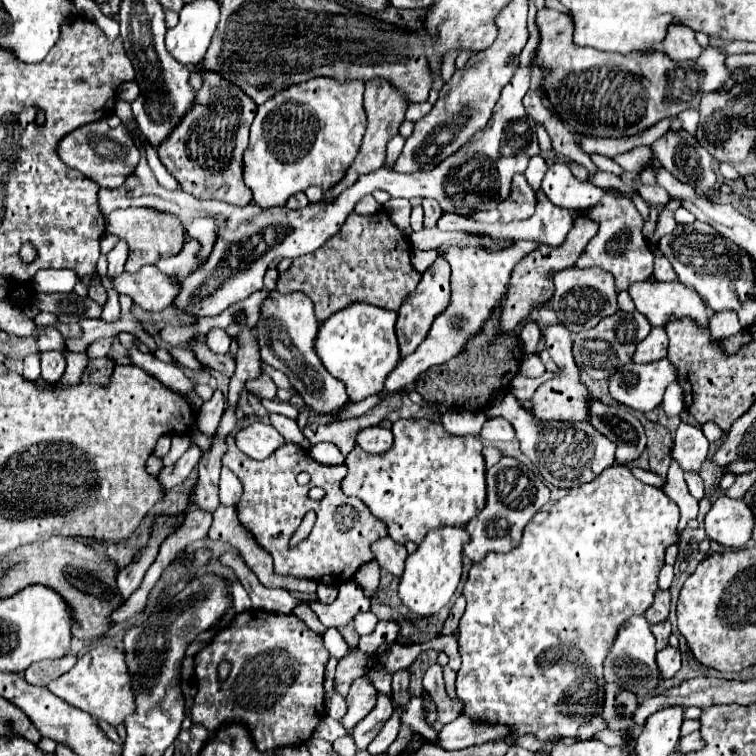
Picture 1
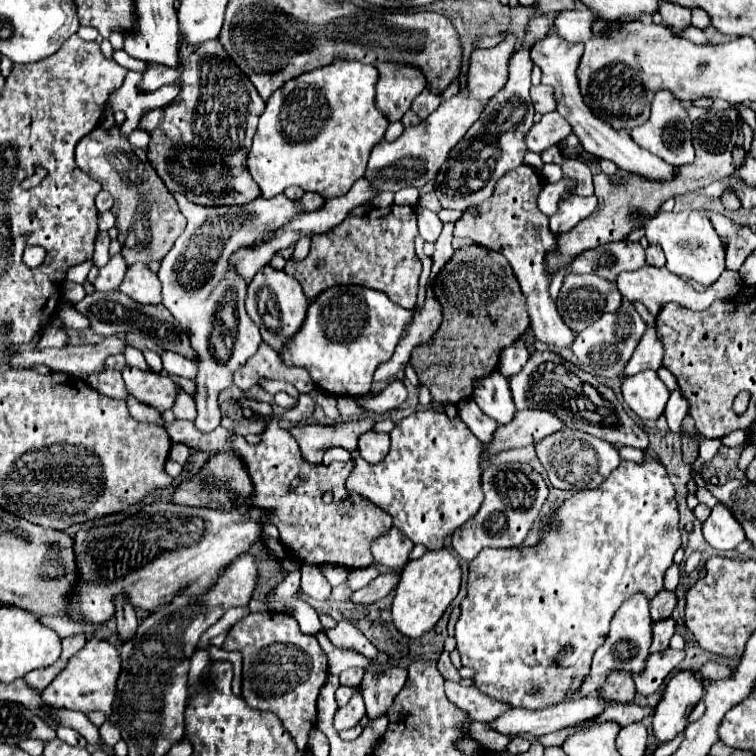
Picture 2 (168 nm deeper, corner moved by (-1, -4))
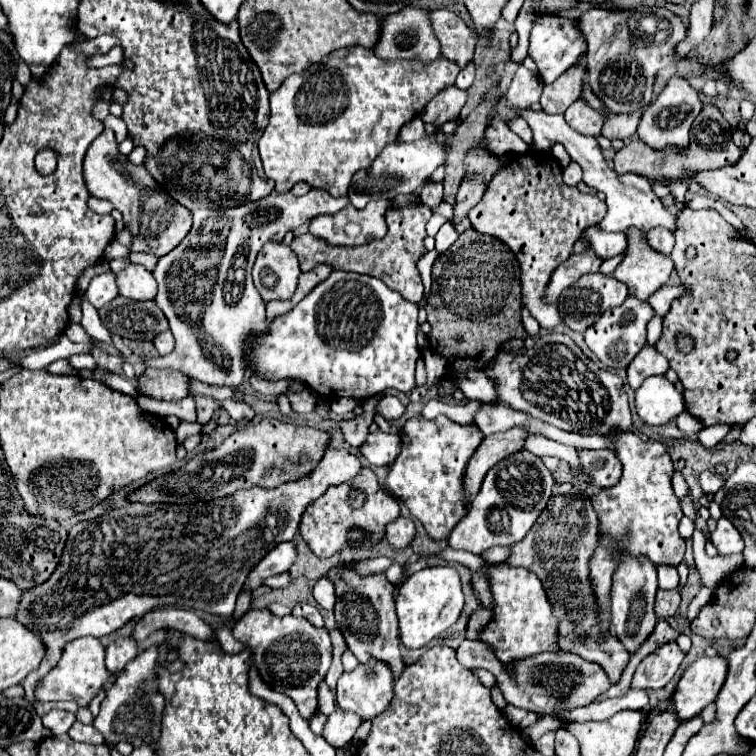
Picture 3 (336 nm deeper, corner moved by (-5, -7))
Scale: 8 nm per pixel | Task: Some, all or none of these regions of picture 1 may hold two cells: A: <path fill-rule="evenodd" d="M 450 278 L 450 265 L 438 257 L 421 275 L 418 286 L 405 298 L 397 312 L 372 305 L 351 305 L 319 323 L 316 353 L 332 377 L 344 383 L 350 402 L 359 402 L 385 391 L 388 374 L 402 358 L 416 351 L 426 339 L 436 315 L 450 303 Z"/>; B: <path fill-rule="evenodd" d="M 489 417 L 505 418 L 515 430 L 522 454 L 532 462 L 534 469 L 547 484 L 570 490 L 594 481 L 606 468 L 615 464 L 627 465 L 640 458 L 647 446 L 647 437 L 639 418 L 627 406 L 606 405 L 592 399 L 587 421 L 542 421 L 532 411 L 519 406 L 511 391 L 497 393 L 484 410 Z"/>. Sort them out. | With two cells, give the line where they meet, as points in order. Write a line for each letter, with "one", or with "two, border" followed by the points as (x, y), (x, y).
A: two, border (397, 312), (394, 332), (399, 347), (399, 354), (402, 357)
B: two, border (588, 419), (601, 433), (614, 442), (615, 463)

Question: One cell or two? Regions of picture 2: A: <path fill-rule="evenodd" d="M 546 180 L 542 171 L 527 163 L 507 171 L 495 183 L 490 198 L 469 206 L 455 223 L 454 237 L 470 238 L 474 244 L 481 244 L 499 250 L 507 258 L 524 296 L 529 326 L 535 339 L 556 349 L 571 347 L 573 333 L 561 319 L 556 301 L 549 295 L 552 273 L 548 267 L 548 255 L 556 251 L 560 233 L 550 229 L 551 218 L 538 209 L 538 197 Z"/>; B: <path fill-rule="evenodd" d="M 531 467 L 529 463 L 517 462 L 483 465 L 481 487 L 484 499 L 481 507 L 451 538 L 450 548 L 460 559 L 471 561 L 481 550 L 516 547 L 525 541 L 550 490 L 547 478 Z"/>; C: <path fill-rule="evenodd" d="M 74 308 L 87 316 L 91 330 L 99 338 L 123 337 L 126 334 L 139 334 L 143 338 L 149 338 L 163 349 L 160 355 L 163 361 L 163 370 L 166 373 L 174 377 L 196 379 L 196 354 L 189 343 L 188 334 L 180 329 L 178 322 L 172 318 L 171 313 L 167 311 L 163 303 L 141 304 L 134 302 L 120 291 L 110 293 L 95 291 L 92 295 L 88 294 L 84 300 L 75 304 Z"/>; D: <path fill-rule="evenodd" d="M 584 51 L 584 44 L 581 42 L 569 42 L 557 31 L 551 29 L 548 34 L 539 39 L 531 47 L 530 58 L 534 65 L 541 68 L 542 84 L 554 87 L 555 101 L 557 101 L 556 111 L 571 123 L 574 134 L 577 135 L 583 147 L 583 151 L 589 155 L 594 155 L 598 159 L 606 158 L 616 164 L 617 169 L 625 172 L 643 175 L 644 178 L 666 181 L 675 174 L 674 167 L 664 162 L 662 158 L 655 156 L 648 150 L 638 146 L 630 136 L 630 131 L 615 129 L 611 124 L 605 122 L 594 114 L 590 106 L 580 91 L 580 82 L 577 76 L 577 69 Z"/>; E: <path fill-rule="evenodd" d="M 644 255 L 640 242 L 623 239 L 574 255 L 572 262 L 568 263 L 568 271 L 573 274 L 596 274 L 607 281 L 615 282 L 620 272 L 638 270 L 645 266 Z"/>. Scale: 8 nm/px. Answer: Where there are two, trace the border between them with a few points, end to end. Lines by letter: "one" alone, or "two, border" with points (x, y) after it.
A: one
B: one
C: two, border (163, 349), (177, 351), (194, 361)
D: one
E: one

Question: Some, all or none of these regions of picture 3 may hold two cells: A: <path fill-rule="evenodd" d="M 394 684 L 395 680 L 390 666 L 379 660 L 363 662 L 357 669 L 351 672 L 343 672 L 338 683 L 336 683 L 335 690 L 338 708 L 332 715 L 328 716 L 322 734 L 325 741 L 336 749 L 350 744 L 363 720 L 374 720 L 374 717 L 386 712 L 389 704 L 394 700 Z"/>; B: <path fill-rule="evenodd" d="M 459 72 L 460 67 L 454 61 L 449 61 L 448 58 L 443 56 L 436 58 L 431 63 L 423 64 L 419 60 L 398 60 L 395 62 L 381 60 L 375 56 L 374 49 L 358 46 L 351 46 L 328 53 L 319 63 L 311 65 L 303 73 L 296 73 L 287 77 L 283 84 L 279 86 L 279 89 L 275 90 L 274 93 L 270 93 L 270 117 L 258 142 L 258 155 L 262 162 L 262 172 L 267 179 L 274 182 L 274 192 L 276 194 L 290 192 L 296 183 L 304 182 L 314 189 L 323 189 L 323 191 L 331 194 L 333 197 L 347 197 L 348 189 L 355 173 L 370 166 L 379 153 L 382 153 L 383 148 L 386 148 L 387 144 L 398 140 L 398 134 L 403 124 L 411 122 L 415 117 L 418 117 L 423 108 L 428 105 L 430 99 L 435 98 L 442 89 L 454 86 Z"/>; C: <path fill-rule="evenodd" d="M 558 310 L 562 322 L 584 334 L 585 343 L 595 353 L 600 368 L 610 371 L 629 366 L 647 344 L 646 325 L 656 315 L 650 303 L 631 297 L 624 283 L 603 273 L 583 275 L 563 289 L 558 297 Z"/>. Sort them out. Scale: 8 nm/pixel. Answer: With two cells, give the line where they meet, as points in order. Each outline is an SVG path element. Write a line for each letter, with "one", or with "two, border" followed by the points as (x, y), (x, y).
A: two, border (338, 708), (356, 712), (364, 719)
B: one
C: two, border (630, 296), (620, 305), (606, 310), (584, 333)

